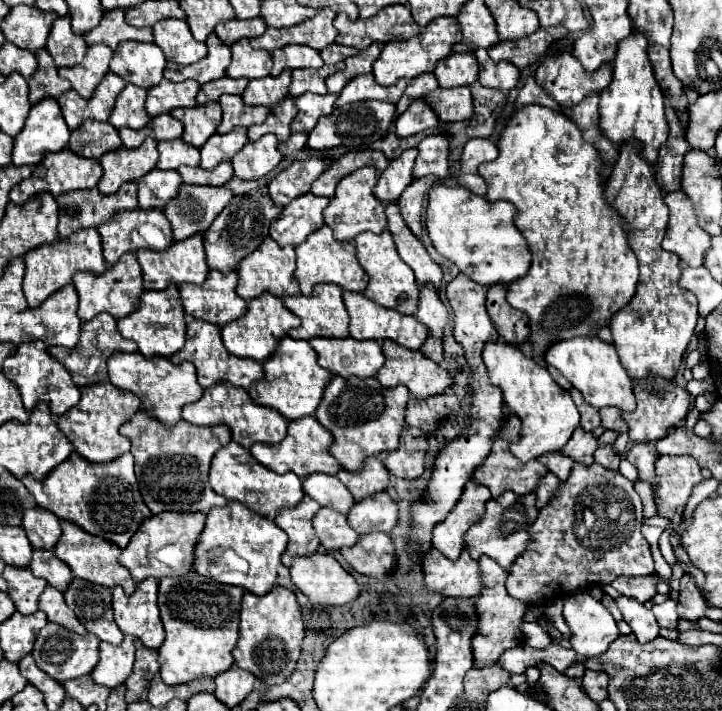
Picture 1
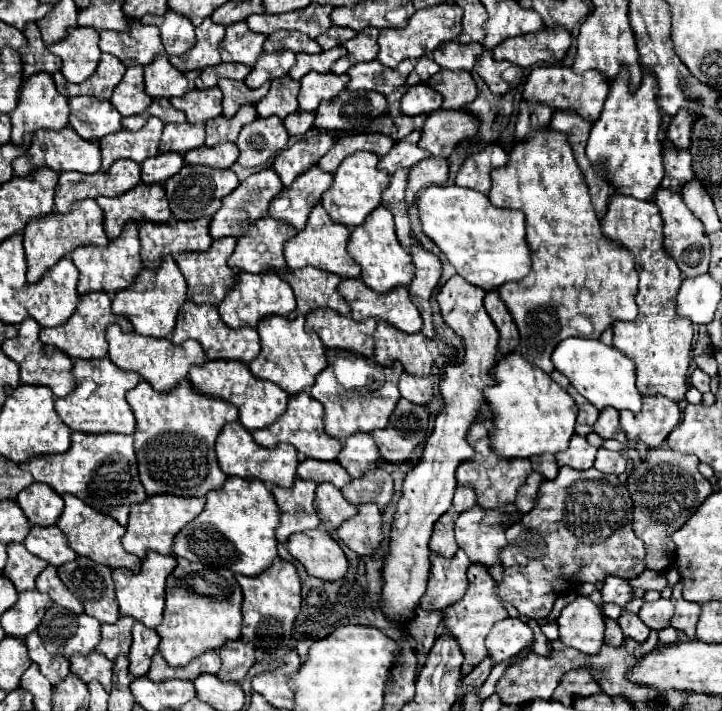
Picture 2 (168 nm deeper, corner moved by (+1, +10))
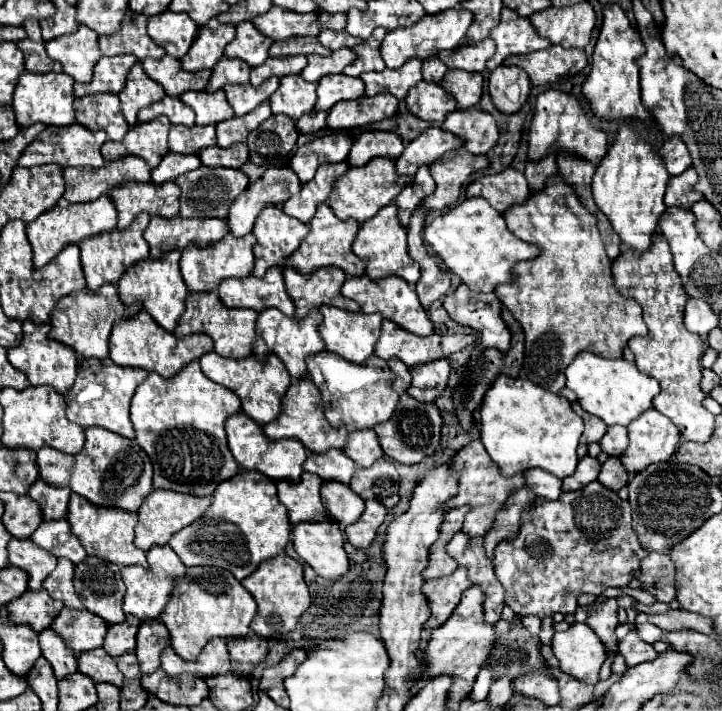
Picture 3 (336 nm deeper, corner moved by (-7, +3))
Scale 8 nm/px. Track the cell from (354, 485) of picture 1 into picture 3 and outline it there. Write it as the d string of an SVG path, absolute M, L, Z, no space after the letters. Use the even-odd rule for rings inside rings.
M352 431L344 447L344 455L350 457L358 467L372 467L378 459L384 457L382 447L374 431Z

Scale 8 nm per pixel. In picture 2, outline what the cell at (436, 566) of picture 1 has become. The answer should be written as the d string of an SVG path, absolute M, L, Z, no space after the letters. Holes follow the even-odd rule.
M458 550L454 558L430 556L430 580L428 590L420 600L422 610L444 610L446 606L458 602L468 586L466 570L470 566L468 556Z

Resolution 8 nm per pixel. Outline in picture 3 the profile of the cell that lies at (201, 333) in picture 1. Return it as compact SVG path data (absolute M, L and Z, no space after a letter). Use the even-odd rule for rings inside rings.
M188 293L186 311L184 311L182 319L178 321L178 327L176 327L174 335L178 335L182 339L182 337L188 337L192 333L204 333L204 335L212 337L216 353L220 357L246 359L246 357L254 355L256 319L258 319L256 311L226 311L216 293L214 295L210 295L210 293L202 293L202 295Z

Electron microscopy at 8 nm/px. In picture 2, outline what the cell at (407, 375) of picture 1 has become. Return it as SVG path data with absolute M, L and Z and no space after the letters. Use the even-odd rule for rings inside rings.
M378 322L374 332L374 360L382 366L390 366L398 360L408 374L426 376L438 358L438 346L434 340L422 334L406 334L392 324Z

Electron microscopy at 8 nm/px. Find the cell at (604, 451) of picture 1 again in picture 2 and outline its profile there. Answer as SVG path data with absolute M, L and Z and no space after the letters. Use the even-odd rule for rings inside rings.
M598 448L594 468L598 468L600 472L606 472L606 474L618 474L620 476L622 472L626 472L626 460L620 452L610 452L606 448Z

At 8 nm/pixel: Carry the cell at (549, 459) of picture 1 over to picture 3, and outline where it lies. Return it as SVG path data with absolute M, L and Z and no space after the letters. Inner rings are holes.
M534 467L534 469L528 469L526 473L526 485L532 487L532 491L538 495L538 497L544 497L544 499L558 499L560 493L562 493L562 487L560 487L560 479L540 467Z

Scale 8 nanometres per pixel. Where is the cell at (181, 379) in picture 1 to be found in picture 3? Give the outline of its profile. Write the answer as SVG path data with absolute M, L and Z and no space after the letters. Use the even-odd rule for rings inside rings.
M140 311L134 319L116 321L110 337L110 359L120 367L138 367L146 371L156 371L162 379L174 377L188 363L198 361L202 355L210 353L214 345L206 335L190 335L190 339L178 339L168 331L162 331L146 311Z

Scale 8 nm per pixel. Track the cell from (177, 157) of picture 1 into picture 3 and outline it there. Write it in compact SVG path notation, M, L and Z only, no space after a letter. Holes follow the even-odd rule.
M172 125L170 129L170 151L174 153L198 153L200 149L212 145L216 145L216 129L212 125L206 127Z

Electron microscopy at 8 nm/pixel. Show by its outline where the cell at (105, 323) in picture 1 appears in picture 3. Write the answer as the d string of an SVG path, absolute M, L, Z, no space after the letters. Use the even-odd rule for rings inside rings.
M114 285L102 287L102 291L78 291L74 295L66 295L66 299L58 301L54 309L54 317L50 319L52 331L50 337L74 349L78 355L90 359L108 359L108 339L116 319L130 319L142 311L142 305L136 303L134 307L126 307L120 303L118 289Z

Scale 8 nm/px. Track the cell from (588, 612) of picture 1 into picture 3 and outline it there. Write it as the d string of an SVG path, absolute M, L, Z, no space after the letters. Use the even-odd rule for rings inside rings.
M572 623L568 631L554 633L552 649L564 673L590 685L598 681L598 671L606 661L606 647L588 623Z

